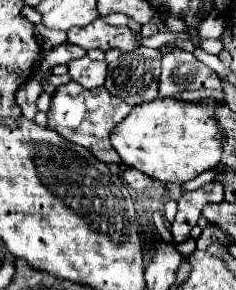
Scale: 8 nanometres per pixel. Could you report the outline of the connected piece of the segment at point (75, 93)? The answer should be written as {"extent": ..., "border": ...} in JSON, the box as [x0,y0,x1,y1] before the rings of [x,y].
{"extent":[48,81,132,163],"border":[[[70,81],[68,85],[62,85],[52,95],[52,105],[48,111],[48,127],[54,129],[58,135],[62,135],[66,141],[76,143],[92,151],[92,155],[104,163],[122,163],[116,149],[110,145],[110,131],[126,119],[126,115],[132,111],[128,103],[122,99],[116,99],[114,95],[108,95],[104,87],[98,89],[84,89],[76,81]]]}

